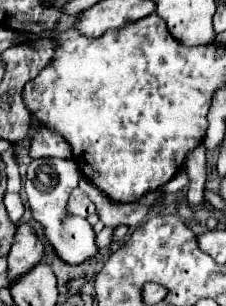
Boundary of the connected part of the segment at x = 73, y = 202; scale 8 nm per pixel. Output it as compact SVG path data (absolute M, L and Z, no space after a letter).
M78 188L72 190L72 194L70 194L70 206L68 208L70 208L72 214L78 214L82 218L88 218L92 212L96 212L96 206Z

